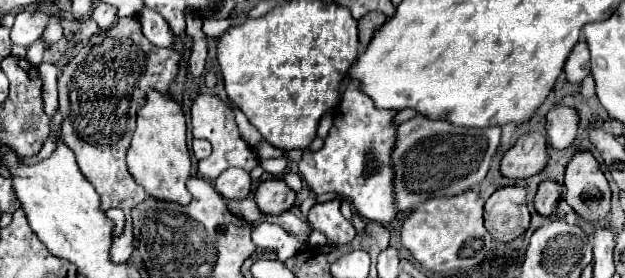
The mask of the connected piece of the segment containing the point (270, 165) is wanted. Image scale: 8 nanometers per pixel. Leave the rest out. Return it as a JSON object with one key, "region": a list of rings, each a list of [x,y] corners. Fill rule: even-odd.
{"region":[[[284,157],[261,160],[260,163],[264,172],[273,176],[283,174],[287,168],[287,160]]]}

